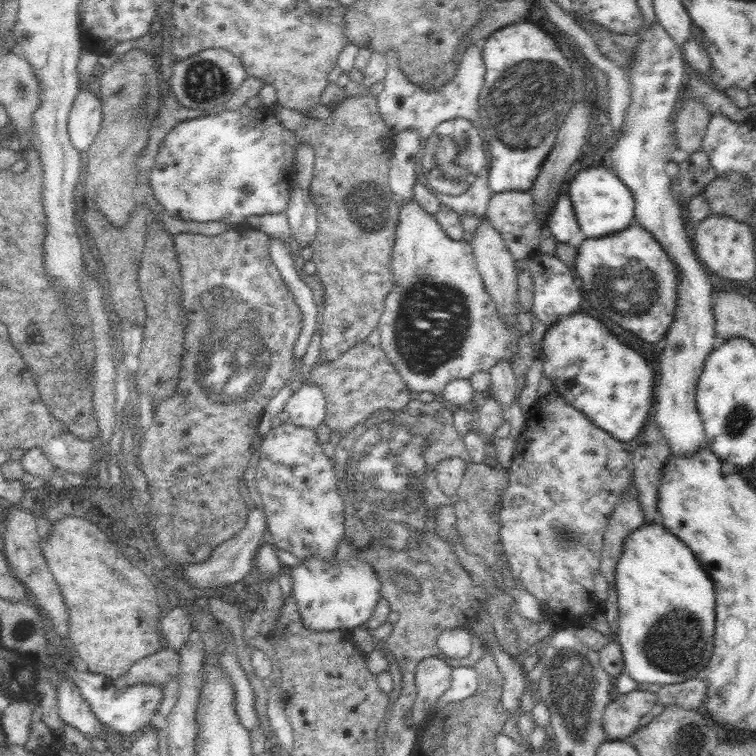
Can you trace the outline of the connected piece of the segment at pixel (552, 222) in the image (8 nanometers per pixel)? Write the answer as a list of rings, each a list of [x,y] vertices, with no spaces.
[[[565,189],[555,202],[546,225],[557,242],[568,242],[580,232],[569,194]]]

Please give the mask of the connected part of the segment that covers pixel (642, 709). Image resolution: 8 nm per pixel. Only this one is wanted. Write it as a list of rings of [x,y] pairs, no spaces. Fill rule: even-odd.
[[[639,689],[621,694],[606,705],[603,728],[607,740],[627,740],[638,729],[640,719],[659,704],[657,692]]]

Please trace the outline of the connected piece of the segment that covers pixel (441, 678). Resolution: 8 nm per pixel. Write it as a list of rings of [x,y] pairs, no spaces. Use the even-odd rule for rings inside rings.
[[[436,656],[423,658],[418,663],[415,670],[417,697],[413,704],[412,716],[415,728],[424,725],[426,711],[453,688],[453,669]]]

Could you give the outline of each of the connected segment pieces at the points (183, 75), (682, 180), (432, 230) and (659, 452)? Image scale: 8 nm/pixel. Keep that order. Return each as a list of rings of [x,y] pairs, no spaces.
[[[207,48],[175,62],[170,91],[176,95],[182,106],[203,112],[226,104],[248,76],[241,60],[232,52],[220,48]]]
[[[702,150],[693,152],[678,165],[678,172],[673,176],[673,195],[682,204],[686,204],[694,195],[704,192],[706,186],[716,177],[708,155]]]
[[[414,197],[399,206],[391,272],[394,285],[386,296],[379,320],[379,346],[408,388],[415,389],[415,392],[433,392],[439,397],[451,380],[472,378],[477,371],[488,372],[498,362],[510,361],[514,357],[515,346],[523,340],[520,323],[509,327],[501,317],[486,291],[471,244],[449,238],[435,215],[426,212]]]
[[[655,418],[651,419],[641,433],[638,447],[632,456],[633,481],[638,488],[640,506],[650,523],[660,514],[658,493],[663,466],[671,457],[668,439]]]

